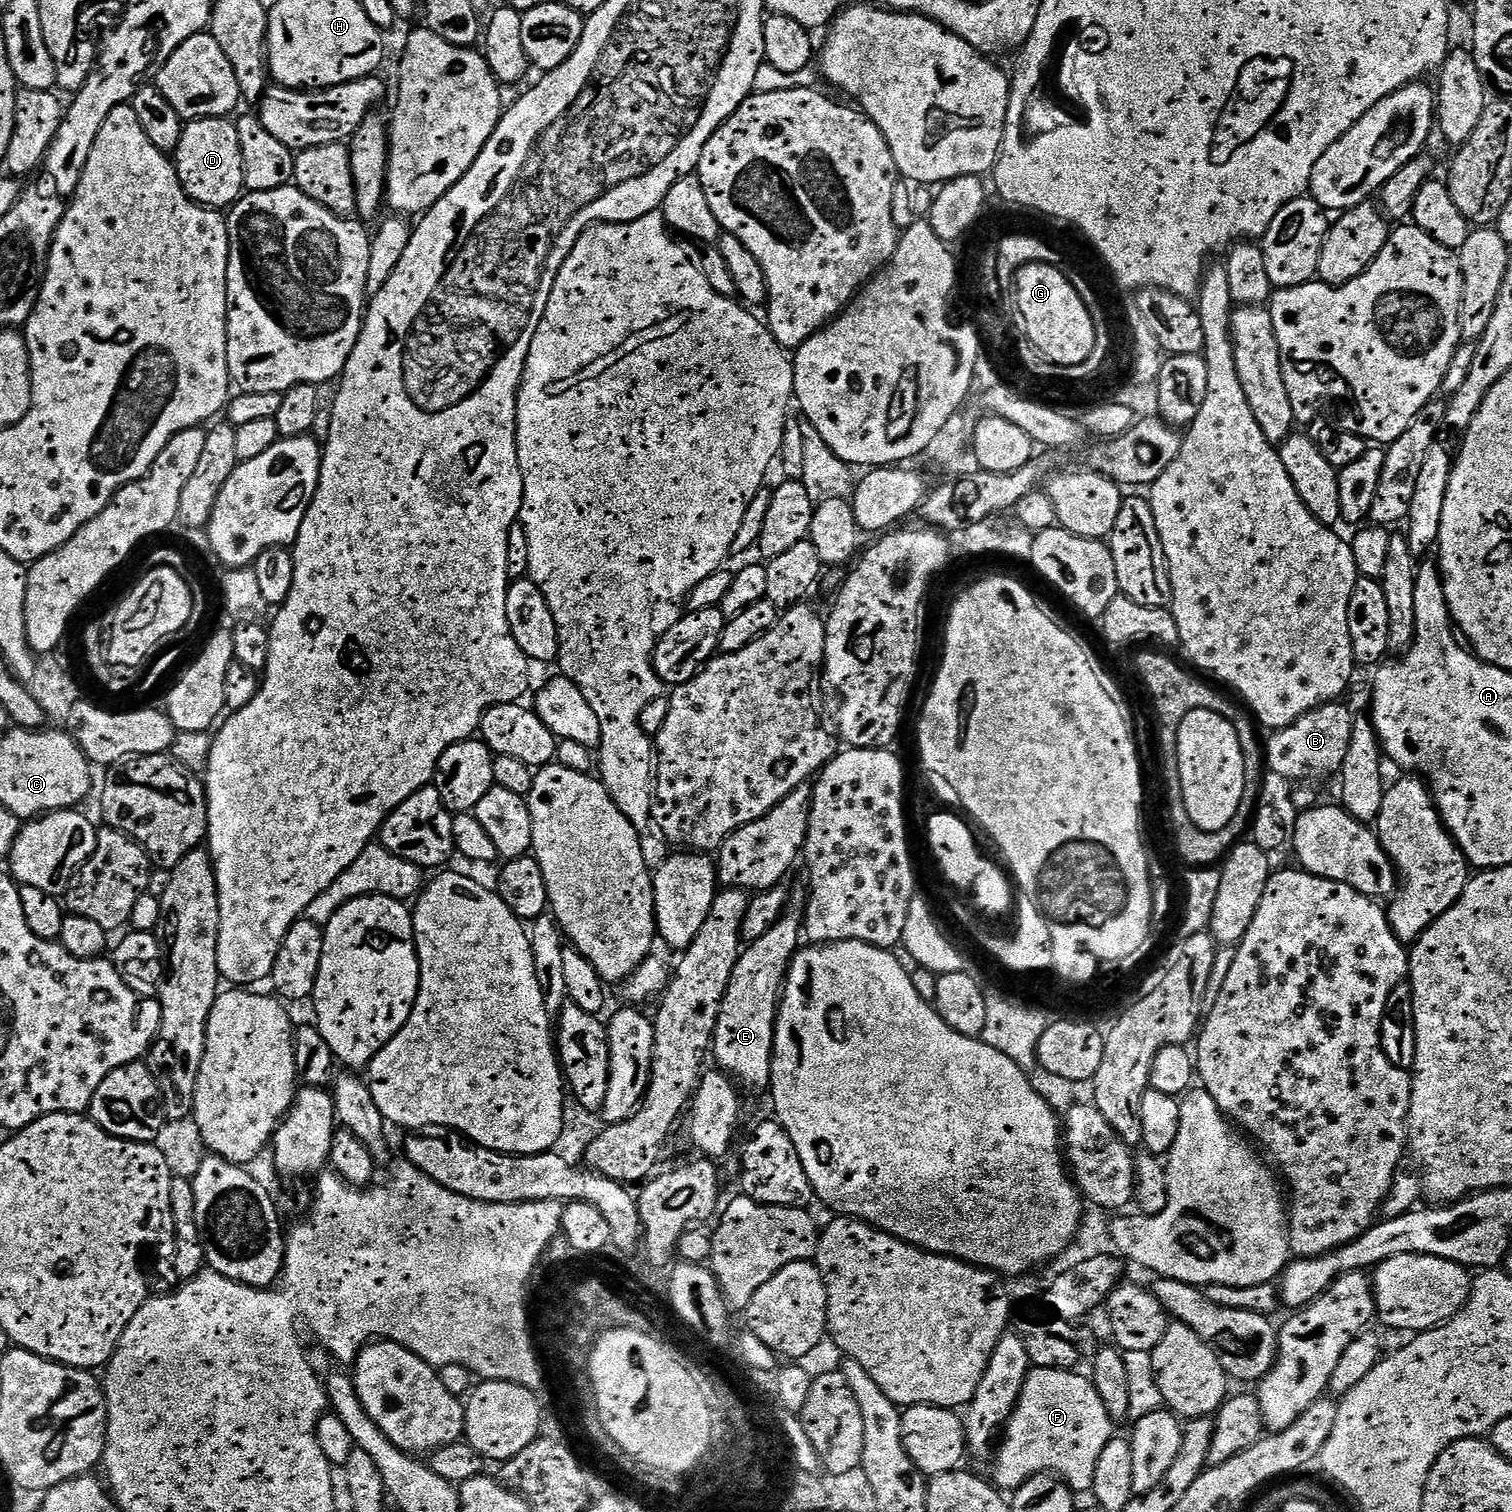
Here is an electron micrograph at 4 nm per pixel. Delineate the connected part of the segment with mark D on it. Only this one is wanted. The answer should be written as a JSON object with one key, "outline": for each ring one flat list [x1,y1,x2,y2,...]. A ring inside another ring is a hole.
{"outline":[[215,116,187,121,174,153,174,163,184,193,204,208,228,210,245,195,242,146,231,119]]}

